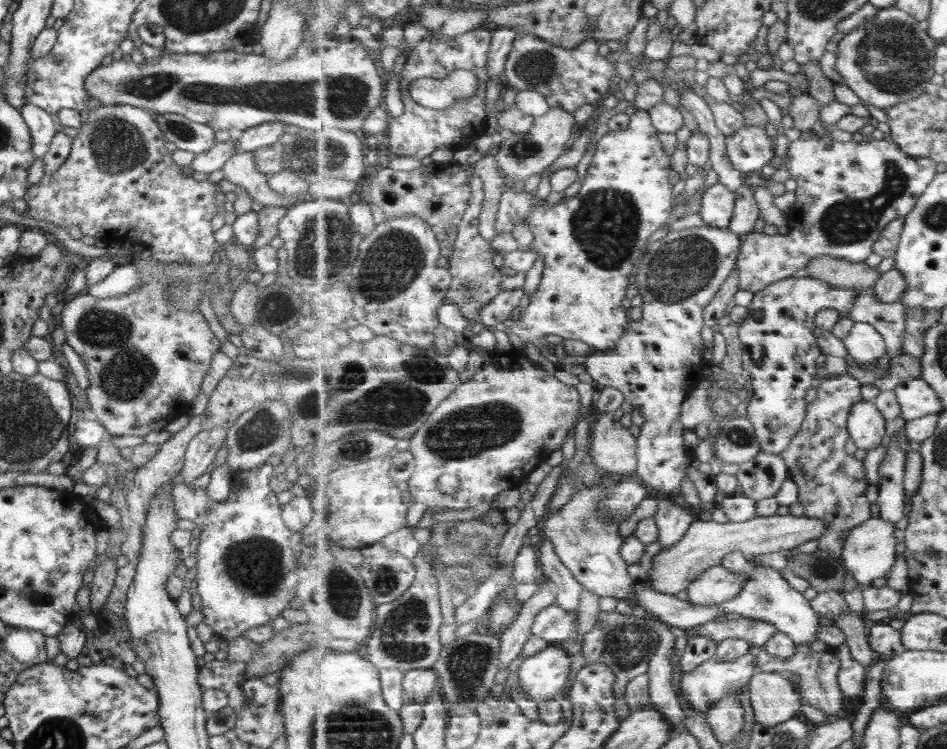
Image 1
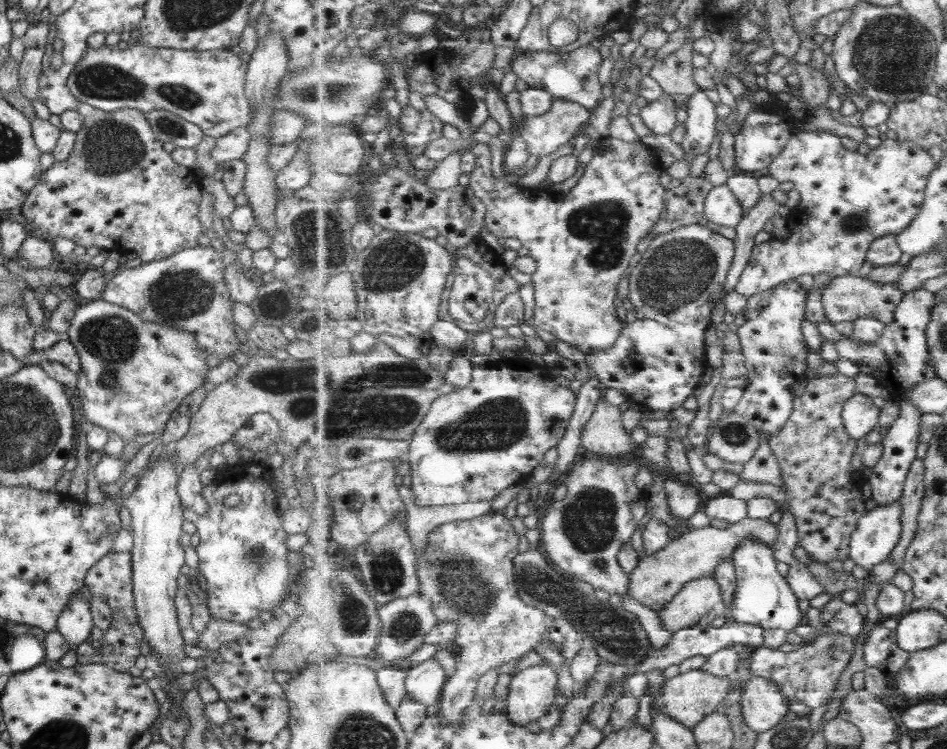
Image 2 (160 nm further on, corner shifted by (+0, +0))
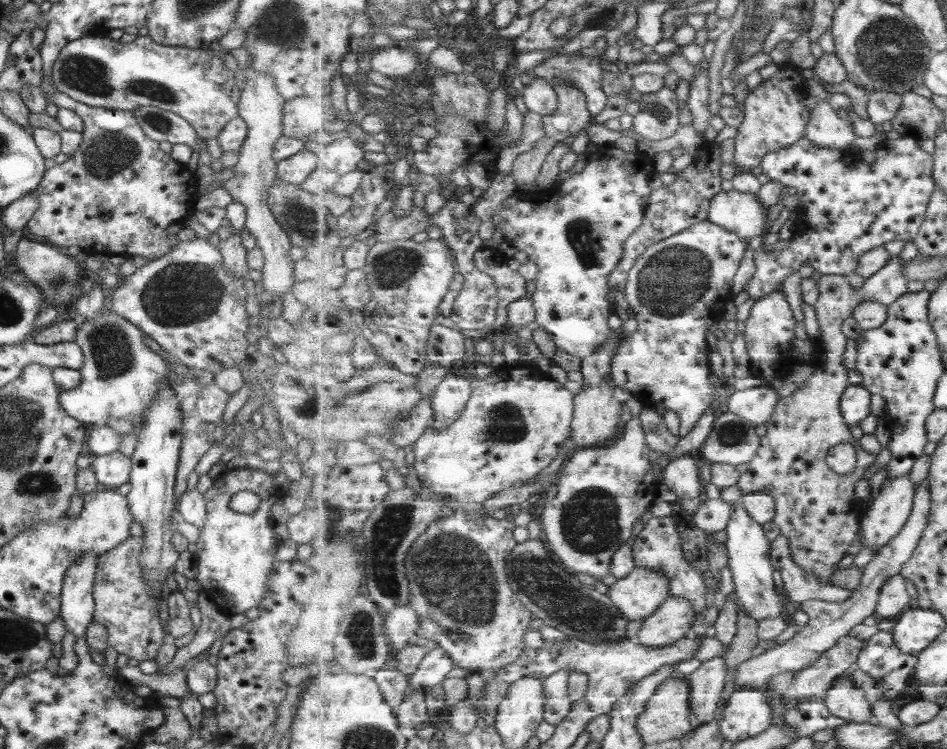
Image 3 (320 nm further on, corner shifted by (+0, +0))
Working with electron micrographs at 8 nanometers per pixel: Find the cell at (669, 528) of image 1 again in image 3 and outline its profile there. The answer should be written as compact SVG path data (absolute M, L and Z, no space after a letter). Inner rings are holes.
M690 455L673 458L665 468L662 480L678 499L697 498L703 492L699 466Z

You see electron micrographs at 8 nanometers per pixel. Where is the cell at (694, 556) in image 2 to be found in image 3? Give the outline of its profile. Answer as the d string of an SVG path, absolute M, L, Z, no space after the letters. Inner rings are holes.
M636 566L625 578L615 581L606 593L629 620L649 618L670 597L670 578L646 566Z

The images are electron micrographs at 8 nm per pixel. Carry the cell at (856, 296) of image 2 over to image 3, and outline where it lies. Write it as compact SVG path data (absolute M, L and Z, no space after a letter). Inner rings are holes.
M898 256L891 257L879 272L865 279L859 289L851 288L846 275L820 276L817 281L820 295L814 309L822 330L821 366L827 370L815 368L813 374L792 395L779 400L775 416L765 425L767 430L762 437L761 447L738 483L744 495L765 493L775 499L776 516L773 521L780 528L780 534L791 543L794 561L803 570L814 573L825 582L832 580L839 562L858 537L864 513L860 508L863 500L853 492L857 482L877 462L875 454L861 448L842 414L843 394L850 385L848 370L843 364L847 335L842 331L842 324L863 301L877 301L890 307L901 298L909 290L904 263ZM843 443L849 443L856 451L857 465L851 475L839 475L825 462L827 452Z

